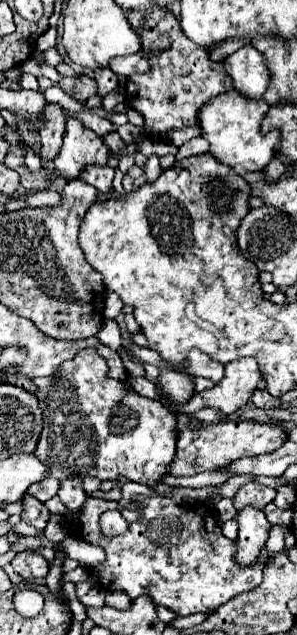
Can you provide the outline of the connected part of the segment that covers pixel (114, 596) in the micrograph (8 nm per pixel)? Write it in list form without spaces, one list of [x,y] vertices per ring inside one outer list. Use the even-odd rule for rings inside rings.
[[[108,592],[106,594],[106,606],[116,608],[116,610],[128,610],[132,604],[132,600],[128,598],[128,594],[122,592]]]

